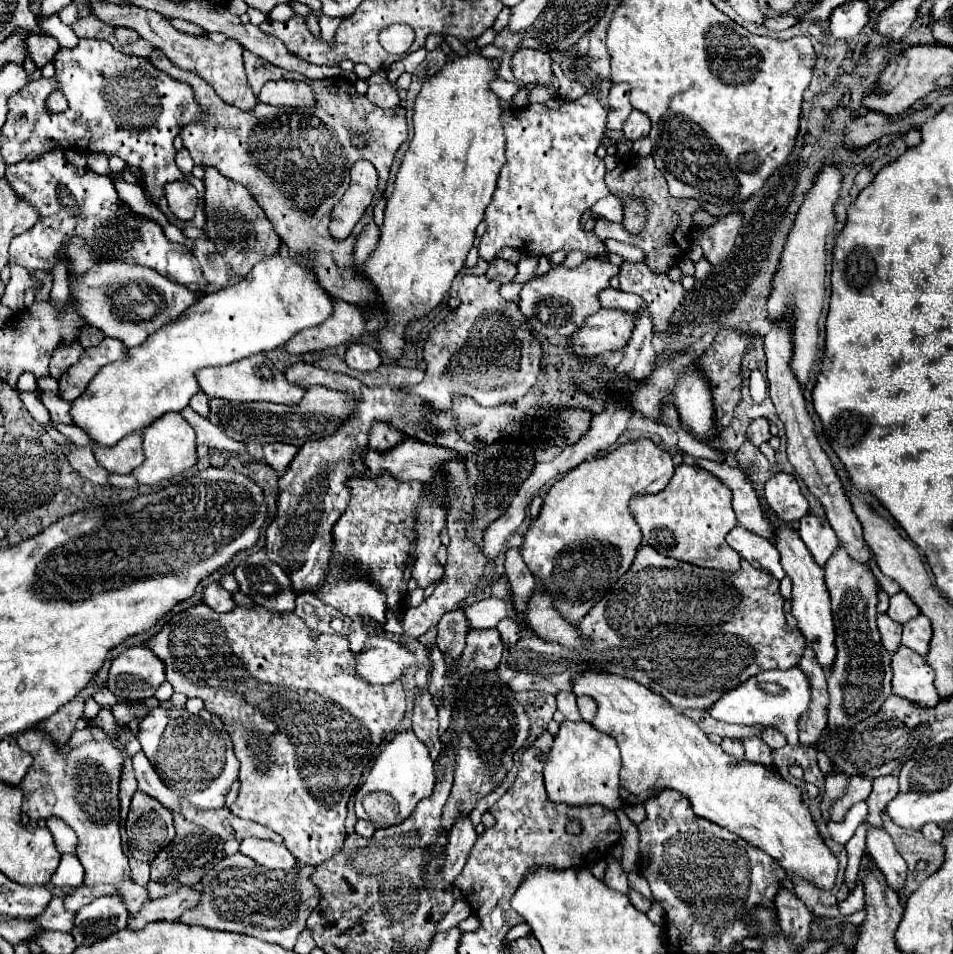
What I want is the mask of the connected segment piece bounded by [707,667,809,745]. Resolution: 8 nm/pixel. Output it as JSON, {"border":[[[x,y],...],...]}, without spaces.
{"border":[[[787,669],[787,671],[761,671],[755,677],[749,677],[741,687],[735,687],[733,691],[727,691],[713,707],[709,707],[709,715],[723,723],[737,723],[737,725],[773,725],[777,727],[785,737],[789,745],[799,745],[799,733],[797,733],[797,719],[807,711],[809,707],[809,677],[799,669]]]}

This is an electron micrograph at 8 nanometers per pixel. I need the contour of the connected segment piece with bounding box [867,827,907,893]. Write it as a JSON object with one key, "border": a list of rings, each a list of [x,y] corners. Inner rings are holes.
{"border":[[[869,827],[869,831],[867,831],[867,853],[873,857],[873,861],[877,863],[877,867],[885,875],[887,885],[899,893],[903,883],[905,883],[907,863],[897,853],[891,837],[883,829]]]}

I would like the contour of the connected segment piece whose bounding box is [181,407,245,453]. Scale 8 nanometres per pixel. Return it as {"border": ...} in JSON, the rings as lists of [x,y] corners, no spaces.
{"border":[[[185,407],[181,411],[181,415],[187,419],[187,423],[195,429],[197,433],[197,443],[207,445],[209,449],[219,449],[219,451],[233,451],[233,453],[243,453],[245,445],[229,439],[223,431],[219,431],[219,427],[215,427],[209,419],[197,415],[191,407]]]}

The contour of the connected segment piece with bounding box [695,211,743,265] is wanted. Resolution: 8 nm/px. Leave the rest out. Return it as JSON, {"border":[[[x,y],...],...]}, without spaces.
{"border":[[[735,211],[735,213],[725,215],[713,227],[701,231],[695,237],[695,243],[703,247],[705,259],[711,265],[721,263],[731,253],[735,237],[737,237],[741,225],[743,225],[743,215],[741,215],[741,211]]]}

